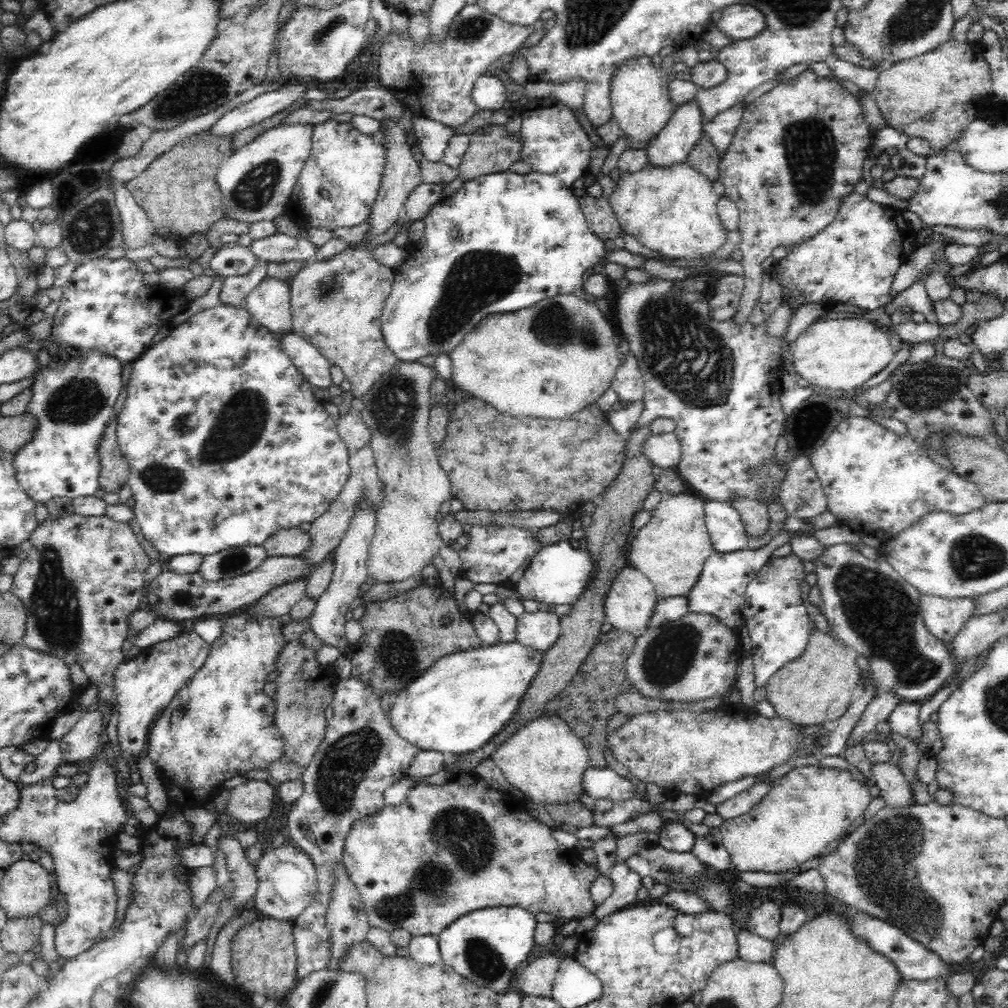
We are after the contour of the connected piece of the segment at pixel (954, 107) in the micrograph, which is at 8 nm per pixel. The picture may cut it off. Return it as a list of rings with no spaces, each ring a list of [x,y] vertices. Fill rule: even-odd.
[[[952,38],[934,52],[926,52],[926,56],[902,60],[880,72],[872,96],[886,124],[908,138],[926,140],[934,152],[940,152],[956,142],[972,120],[976,120],[974,104],[992,92],[988,64],[978,52],[980,44],[970,46],[966,40],[958,42]]]

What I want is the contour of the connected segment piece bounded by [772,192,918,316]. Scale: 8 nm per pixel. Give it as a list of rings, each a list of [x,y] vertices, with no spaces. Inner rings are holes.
[[[850,194],[840,202],[838,216],[828,224],[822,232],[814,234],[812,238],[792,246],[792,250],[772,266],[776,270],[776,278],[782,286],[782,304],[790,306],[794,316],[796,308],[806,302],[826,302],[828,304],[854,304],[858,308],[876,310],[880,306],[888,306],[892,302],[892,282],[898,274],[900,266],[918,250],[918,240],[912,226],[904,220],[902,210],[894,210],[884,204],[876,204],[860,194]]]

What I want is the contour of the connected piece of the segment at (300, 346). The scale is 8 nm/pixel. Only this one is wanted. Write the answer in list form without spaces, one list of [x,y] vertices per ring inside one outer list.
[[[294,332],[280,336],[280,342],[282,342],[284,352],[292,360],[292,364],[300,370],[300,374],[306,378],[308,384],[318,386],[318,388],[334,386],[332,378],[330,378],[332,364],[314,344],[306,342],[304,338],[300,338]]]

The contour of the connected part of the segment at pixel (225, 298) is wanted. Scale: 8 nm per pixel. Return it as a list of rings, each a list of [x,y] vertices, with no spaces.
[[[258,262],[258,266],[244,276],[228,276],[222,284],[220,290],[220,304],[222,306],[234,306],[240,308],[244,306],[244,300],[248,298],[250,292],[254,292],[254,288],[258,288],[258,284],[268,276],[268,264],[266,262]]]

